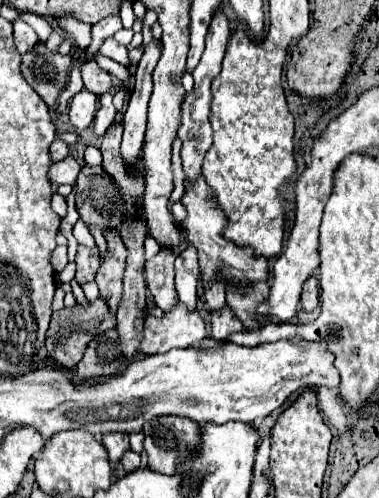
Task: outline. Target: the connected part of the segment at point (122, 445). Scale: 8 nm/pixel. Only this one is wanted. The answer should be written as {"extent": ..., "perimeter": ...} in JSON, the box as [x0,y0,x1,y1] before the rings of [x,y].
{"extent":[102,433,130,463],"perimeter":[[[106,433],[106,435],[102,435],[102,443],[108,449],[110,463],[116,463],[122,457],[122,453],[126,449],[130,449],[128,435],[124,435],[124,433]]]}

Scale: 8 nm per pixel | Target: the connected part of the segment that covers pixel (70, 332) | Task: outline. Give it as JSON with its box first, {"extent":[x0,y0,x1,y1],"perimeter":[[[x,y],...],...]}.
{"extent":[46,297,116,369],"perimeter":[[[98,297],[96,301],[90,301],[88,307],[82,305],[74,305],[74,307],[62,307],[60,311],[52,313],[52,321],[50,321],[50,329],[46,333],[46,351],[48,357],[52,357],[56,363],[74,369],[76,363],[82,359],[84,355],[84,347],[88,341],[92,341],[94,335],[104,333],[108,329],[116,327],[116,317],[110,313],[110,307],[106,303],[104,297]]]}

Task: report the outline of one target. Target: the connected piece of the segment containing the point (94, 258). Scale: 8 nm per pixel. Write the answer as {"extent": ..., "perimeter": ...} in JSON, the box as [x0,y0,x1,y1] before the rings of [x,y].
{"extent":[76,245,100,283],"perimeter":[[[78,245],[78,253],[76,253],[76,265],[78,265],[76,279],[78,279],[78,283],[94,281],[94,275],[96,275],[96,271],[98,271],[98,267],[100,267],[98,255],[100,255],[98,247],[88,249],[88,247],[84,247],[84,245]]]}

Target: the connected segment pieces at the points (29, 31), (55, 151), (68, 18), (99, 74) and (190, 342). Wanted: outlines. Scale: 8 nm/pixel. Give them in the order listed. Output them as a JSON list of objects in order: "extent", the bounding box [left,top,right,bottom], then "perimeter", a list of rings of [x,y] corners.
[{"extent":[12,21,38,55],"perimeter":[[[12,21],[12,29],[14,29],[14,43],[16,49],[24,55],[24,51],[32,49],[32,43],[36,43],[38,35],[34,33],[34,29],[30,25],[26,25],[24,21]]]},{"extent":[50,141,68,161],"perimeter":[[[54,141],[54,143],[50,145],[50,159],[52,159],[52,161],[60,161],[60,159],[64,159],[64,157],[68,157],[68,145],[62,143],[62,141]]]},{"extent":[56,15,92,53],"perimeter":[[[62,15],[62,17],[56,17],[56,23],[58,27],[66,33],[66,37],[72,39],[72,45],[74,49],[86,53],[90,43],[92,41],[91,36],[91,25],[86,25],[82,23],[80,19],[76,19],[74,15]]]},{"extent":[80,59,114,95],"perimeter":[[[88,59],[86,63],[82,63],[80,73],[82,73],[84,87],[88,91],[92,91],[94,95],[102,95],[102,93],[106,93],[106,91],[110,91],[114,87],[112,77],[104,69],[100,69],[94,59]]]},{"extent":[138,301,206,355],"perimeter":[[[178,301],[162,319],[148,317],[144,321],[144,335],[138,353],[156,355],[174,347],[194,347],[204,337],[206,327],[200,313]]]}]

